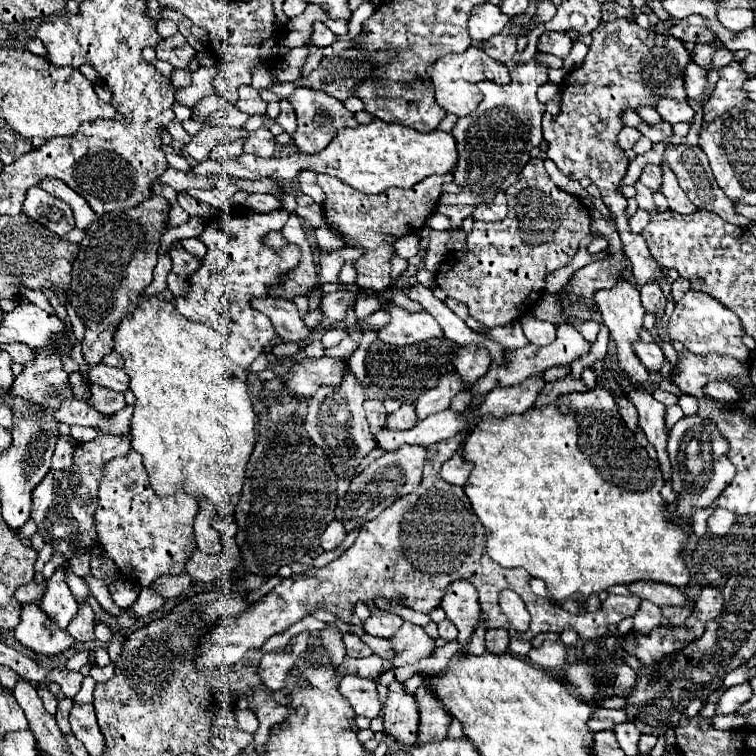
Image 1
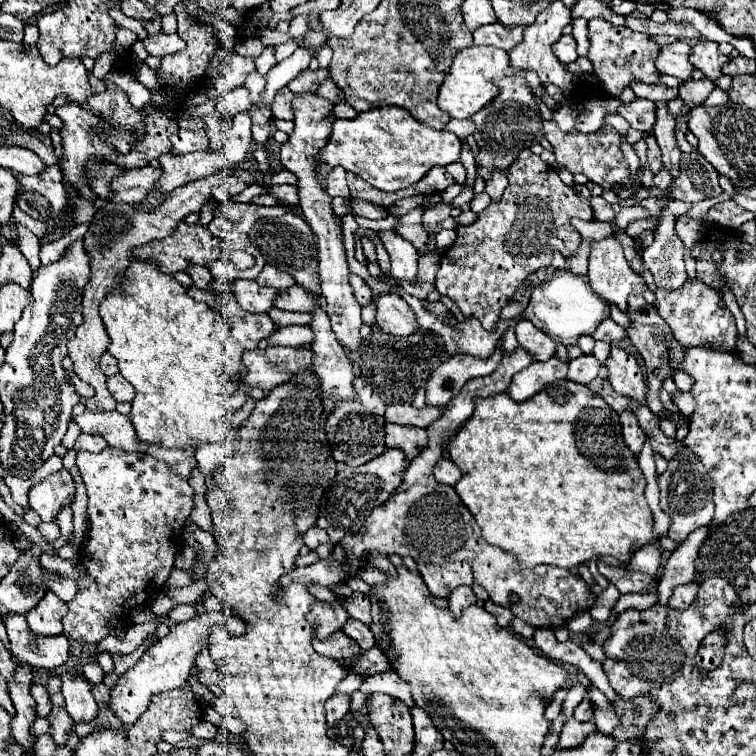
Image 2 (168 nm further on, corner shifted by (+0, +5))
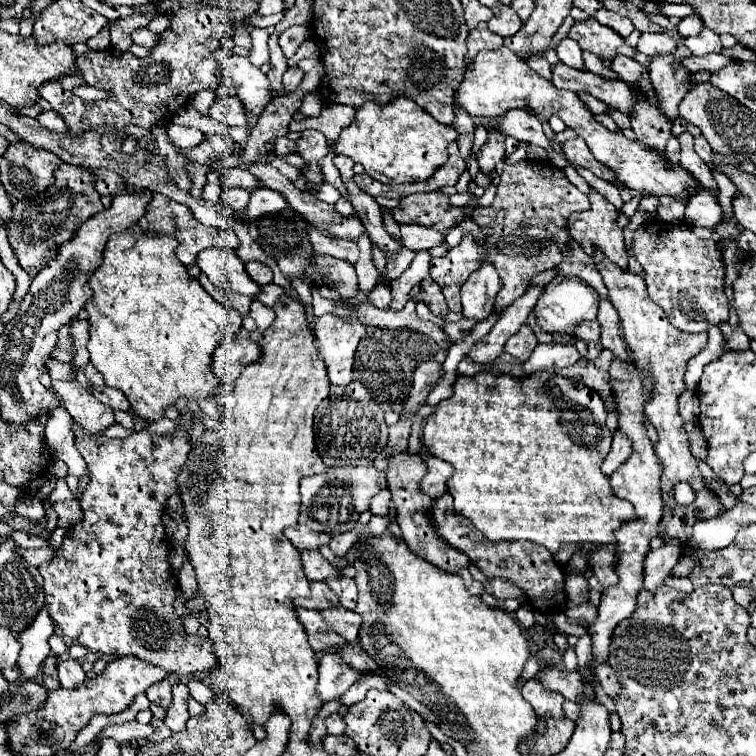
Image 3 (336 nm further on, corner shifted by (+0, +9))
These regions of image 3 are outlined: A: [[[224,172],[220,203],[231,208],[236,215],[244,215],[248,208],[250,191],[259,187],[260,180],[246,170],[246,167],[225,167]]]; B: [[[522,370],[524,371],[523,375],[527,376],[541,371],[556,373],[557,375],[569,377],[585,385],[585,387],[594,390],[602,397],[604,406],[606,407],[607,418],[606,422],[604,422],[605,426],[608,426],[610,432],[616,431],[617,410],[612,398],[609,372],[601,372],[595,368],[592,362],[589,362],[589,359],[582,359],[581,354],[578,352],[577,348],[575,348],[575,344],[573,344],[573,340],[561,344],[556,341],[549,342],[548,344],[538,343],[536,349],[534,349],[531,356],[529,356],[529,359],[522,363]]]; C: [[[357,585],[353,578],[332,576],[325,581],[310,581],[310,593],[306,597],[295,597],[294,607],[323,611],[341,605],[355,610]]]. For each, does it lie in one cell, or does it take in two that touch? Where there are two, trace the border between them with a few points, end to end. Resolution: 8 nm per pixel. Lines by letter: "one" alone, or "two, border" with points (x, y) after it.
A: two, border (223, 187), (236, 186), (249, 191)
B: two, border (582, 359), (568, 366), (555, 372)
C: two, border (323, 581), (335, 594), (340, 604)

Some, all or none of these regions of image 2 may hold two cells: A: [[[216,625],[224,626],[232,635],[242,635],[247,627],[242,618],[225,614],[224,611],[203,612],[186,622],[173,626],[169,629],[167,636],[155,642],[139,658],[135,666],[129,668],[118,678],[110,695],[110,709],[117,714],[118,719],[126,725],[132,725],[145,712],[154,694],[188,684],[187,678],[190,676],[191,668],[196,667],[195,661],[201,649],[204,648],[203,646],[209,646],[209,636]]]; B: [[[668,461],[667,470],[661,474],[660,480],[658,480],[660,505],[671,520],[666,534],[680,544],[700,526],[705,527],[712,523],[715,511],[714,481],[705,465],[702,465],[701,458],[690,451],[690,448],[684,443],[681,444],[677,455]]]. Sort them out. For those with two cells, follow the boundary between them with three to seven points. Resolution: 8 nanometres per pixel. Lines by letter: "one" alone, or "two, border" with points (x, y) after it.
A: one
B: one

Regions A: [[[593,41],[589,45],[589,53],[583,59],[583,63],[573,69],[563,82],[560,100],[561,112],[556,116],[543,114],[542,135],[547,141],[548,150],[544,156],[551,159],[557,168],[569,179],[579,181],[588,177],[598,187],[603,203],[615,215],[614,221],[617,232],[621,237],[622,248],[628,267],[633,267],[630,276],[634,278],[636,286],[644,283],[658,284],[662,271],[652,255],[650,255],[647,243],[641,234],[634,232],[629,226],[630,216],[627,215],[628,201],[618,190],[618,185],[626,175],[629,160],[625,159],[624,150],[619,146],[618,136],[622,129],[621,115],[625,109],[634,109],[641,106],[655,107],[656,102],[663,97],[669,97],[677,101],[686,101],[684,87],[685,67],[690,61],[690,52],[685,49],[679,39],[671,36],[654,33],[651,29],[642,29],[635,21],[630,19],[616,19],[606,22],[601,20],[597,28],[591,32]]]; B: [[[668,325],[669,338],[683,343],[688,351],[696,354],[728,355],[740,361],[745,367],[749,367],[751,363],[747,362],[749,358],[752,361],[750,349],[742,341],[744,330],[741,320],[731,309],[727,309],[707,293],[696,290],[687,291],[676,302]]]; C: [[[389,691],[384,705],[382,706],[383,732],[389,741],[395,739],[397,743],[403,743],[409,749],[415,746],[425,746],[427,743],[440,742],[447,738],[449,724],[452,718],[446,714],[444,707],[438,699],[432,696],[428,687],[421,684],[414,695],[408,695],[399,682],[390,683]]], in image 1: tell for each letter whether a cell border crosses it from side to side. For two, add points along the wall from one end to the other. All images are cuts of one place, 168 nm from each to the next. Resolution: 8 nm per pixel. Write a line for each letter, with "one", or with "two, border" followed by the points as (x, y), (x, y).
A: one
B: one
C: two, border (414, 695), (413, 700), (417, 708), (417, 732), (414, 743)

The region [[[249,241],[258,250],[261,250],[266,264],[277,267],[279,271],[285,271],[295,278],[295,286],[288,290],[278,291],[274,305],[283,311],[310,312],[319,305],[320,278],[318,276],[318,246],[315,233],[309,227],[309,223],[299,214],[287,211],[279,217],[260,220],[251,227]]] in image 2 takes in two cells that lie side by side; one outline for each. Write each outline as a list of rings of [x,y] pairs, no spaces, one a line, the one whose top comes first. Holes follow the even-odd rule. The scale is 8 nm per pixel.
[[[287,211],[279,217],[260,220],[251,227],[249,241],[258,250],[261,250],[266,264],[271,264],[271,266],[277,267],[279,271],[291,274],[295,278],[296,284],[304,286],[305,290],[309,290],[315,294],[320,293],[317,239],[304,217]]]
[[[295,283],[295,286],[289,287],[288,290],[278,291],[274,305],[283,311],[310,312],[319,305],[319,300],[321,300],[320,293],[315,294]]]

